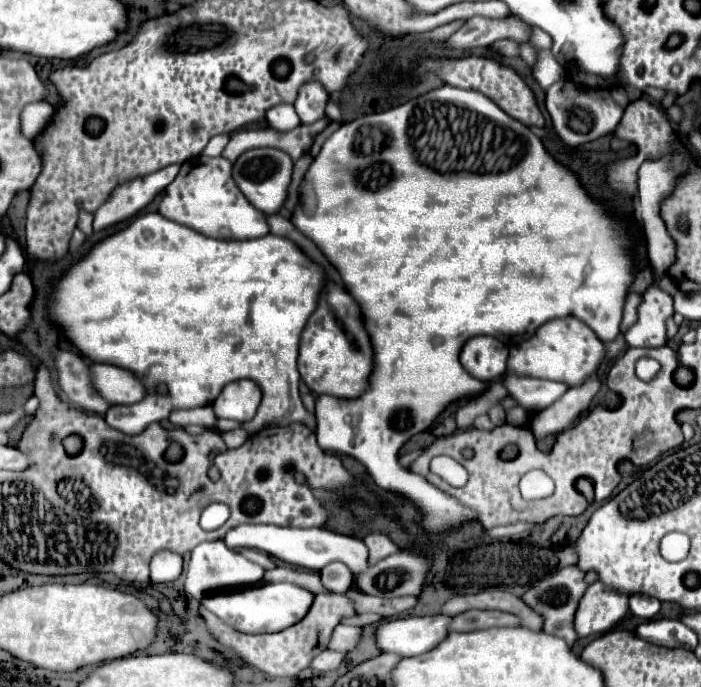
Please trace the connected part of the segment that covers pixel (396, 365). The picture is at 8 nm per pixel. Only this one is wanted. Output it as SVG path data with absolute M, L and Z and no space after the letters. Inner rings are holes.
M442 85L442 87L438 87L438 89L434 89L434 91L430 91L428 95L422 95L422 97L418 97L418 99L412 99L412 101L408 101L408 103L404 103L404 105L398 105L398 107L392 107L392 109L388 109L388 111L384 111L384 113L374 113L374 115L366 115L366 117L360 117L360 119L354 119L354 121L350 121L350 123L342 123L342 127L338 129L338 131L334 131L328 139L326 139L326 143L322 145L322 151L316 155L316 159L312 161L312 165L308 167L308 171L306 171L306 175L304 175L304 179L302 179L302 183L300 183L300 187L298 187L298 195L300 195L300 201L298 201L298 205L296 205L296 209L294 209L294 213L292 213L292 217L290 217L290 221L292 221L292 225L304 235L304 237L308 237L310 241L314 241L314 245L324 253L324 257L330 261L330 265L340 273L340 279L344 281L344 285L346 285L346 291L356 299L356 303L358 303L358 307L362 309L362 321L364 321L364 329L366 329L366 333L368 333L368 337L370 337L370 343L372 343L372 351L374 351L374 357L372 357L372 365L374 365L374 369L372 369L372 373L370 373L370 377L368 377L368 389L360 395L360 397L356 397L356 399L340 399L340 397L332 397L332 395L320 395L318 399L316 399L316 421L318 421L318 429L316 429L316 439L318 439L318 445L324 449L324 451L336 451L336 453L344 453L344 455L350 455L350 457L354 457L356 461L360 461L366 469L368 469L368 473L372 475L372 479L376 481L376 485L378 487L382 487L382 489L388 489L388 491L396 491L396 493L402 493L402 495L406 495L408 499L412 499L422 511L424 511L424 527L426 527L426 531L428 531L428 535L430 535L430 539L432 541L436 541L438 539L438 535L442 533L442 531L446 531L446 529L452 529L452 527L458 527L460 523L464 523L464 521L474 521L476 519L476 513L474 511L470 511L468 507L464 507L464 505L460 505L458 501L444 501L444 493L440 493L434 485L430 485L424 477L420 477L420 475L416 475L416 473L410 473L406 467L402 467L400 463L398 463L398 451L400 451L400 447L412 437L412 435L416 435L416 433L420 433L420 431L426 431L430 425L432 425L432 421L438 417L438 413L448 405L448 403L452 403L452 401L456 401L456 399L460 399L460 397L476 397L478 393L482 393L484 389L486 389L486 383L484 381L478 381L478 379L474 379L474 377L470 377L468 373L462 373L462 365L460 365L460 361L458 361L458 355L460 355L460 349L462 349L462 343L466 343L470 337L474 337L474 335L492 335L492 337L496 337L496 339L506 339L506 341L510 341L510 339L514 339L514 337L522 337L522 339L528 339L528 337L532 337L534 333L536 333L536 329L540 327L540 325L544 325L546 321L552 321L552 319L562 319L562 317L568 317L568 315L574 315L574 317L578 317L580 321L584 321L602 341L612 341L618 333L620 333L620 321L622 321L622 309L624 309L624 301L626 301L626 293L628 293L628 287L630 287L630 283L632 283L632 279L634 279L634 273L632 273L632 257L630 257L630 253L628 253L628 249L630 249L630 245L632 245L632 241L630 241L630 237L626 235L626 225L622 223L622 221L618 221L618 219L604 219L604 215L602 215L602 207L600 205L592 205L592 201L590 201L590 197L586 195L586 191L582 189L582 185L580 185L580 181L574 177L574 173L572 171L568 171L566 167L562 167L546 149L544 149L544 145L542 145L542 141L528 129L528 127L524 127L520 121L516 121L516 119L512 119L512 117L508 117L498 105L494 105L486 95L482 95L482 93L478 93L478 91L466 91L466 89L458 89L458 87L450 87L450 85ZM428 97L438 97L440 99L440 105L446 105L446 103L452 103L456 109L458 109L458 115L460 115L460 131L466 131L466 135L460 135L460 137L468 137L468 141L470 141L470 137L474 137L474 139L478 139L480 143L490 143L490 145L486 145L486 151L490 151L492 153L492 157L496 157L496 161L494 161L494 169L490 171L490 173L468 173L468 171L460 171L460 173L438 173L438 171L434 171L434 169L430 169L428 165L424 165L424 163L420 163L416 157L414 157L414 145L412 145L412 137L410 137L410 133L408 133L408 129L410 129L410 117L412 117L412 113L414 113L414 109L422 103L422 101L426 101ZM376 129L380 131L380 133L384 133L384 137L388 137L388 145L386 147L382 147L382 139L380 139L380 133L376 133Z

